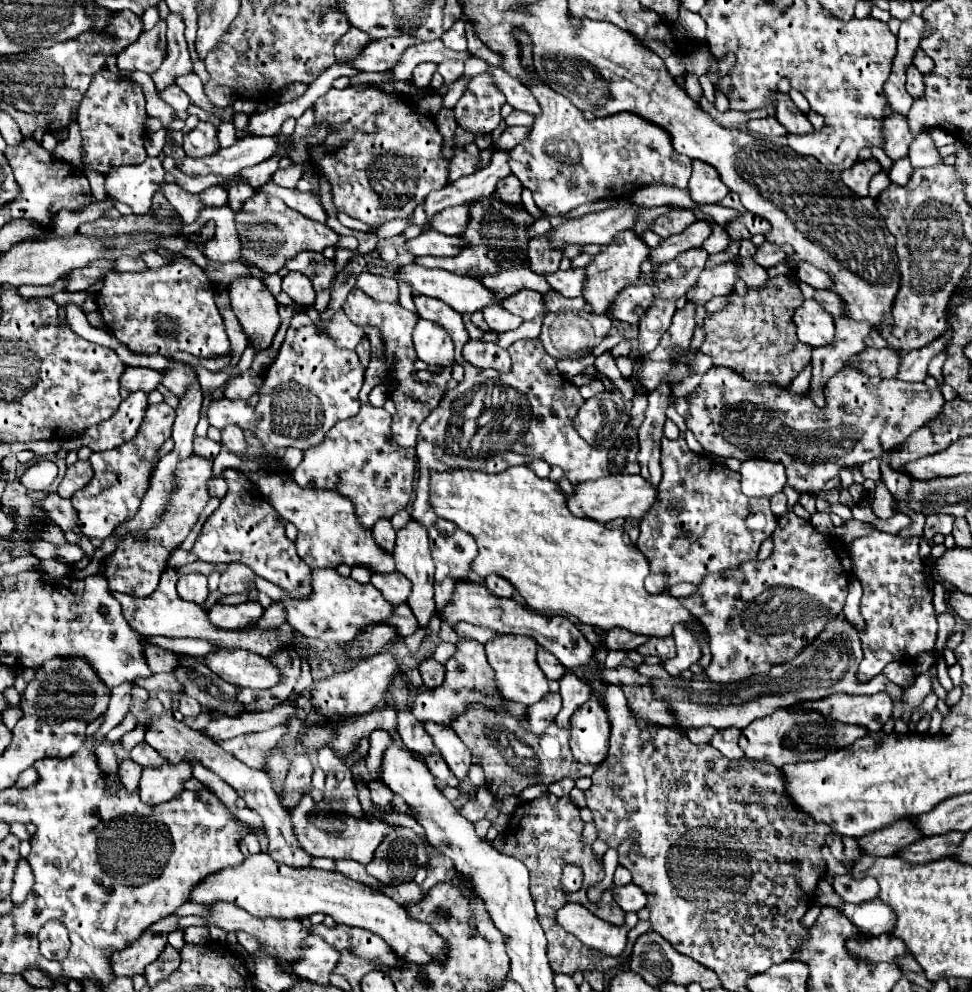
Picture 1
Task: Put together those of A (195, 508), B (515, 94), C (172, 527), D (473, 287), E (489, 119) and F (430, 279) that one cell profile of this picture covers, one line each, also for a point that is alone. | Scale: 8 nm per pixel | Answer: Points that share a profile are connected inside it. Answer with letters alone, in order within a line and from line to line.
A C
B
D F
E

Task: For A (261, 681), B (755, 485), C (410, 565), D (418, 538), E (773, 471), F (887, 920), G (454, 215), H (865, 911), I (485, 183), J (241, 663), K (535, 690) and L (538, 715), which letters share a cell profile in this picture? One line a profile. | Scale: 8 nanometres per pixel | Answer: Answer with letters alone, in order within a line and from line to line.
A J
B E
C D
F H
G
I
K
L

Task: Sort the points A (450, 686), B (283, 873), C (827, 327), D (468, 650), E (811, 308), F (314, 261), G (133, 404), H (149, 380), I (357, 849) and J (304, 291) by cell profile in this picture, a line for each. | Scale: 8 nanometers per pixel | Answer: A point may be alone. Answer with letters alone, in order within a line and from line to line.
A D
B
C E
F
G
H
I
J

